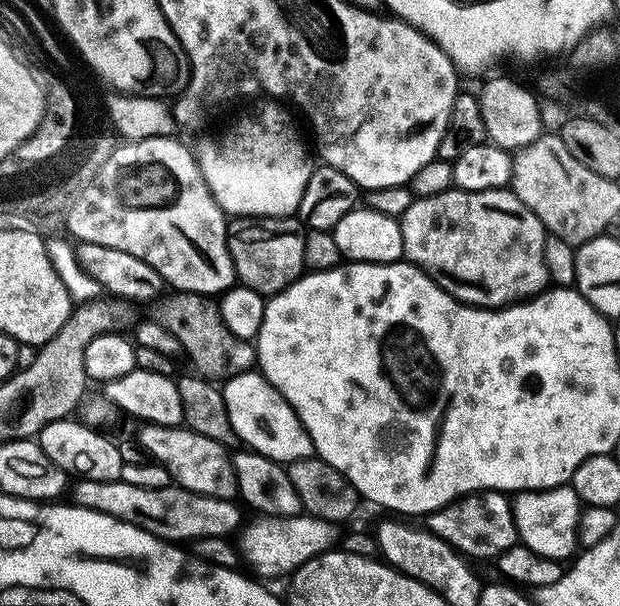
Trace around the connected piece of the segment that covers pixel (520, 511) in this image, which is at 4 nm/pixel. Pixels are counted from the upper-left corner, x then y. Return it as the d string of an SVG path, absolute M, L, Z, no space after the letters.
M572 486L549 487L545 491L518 491L511 502L518 540L527 549L558 561L565 561L569 554L572 556L578 550L583 504Z

